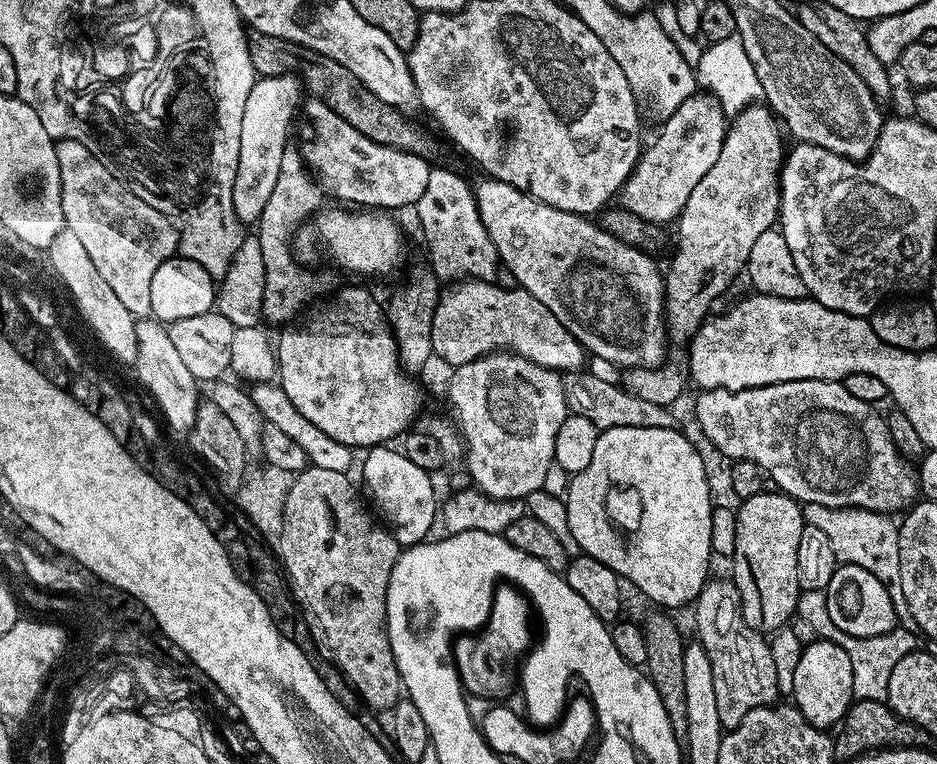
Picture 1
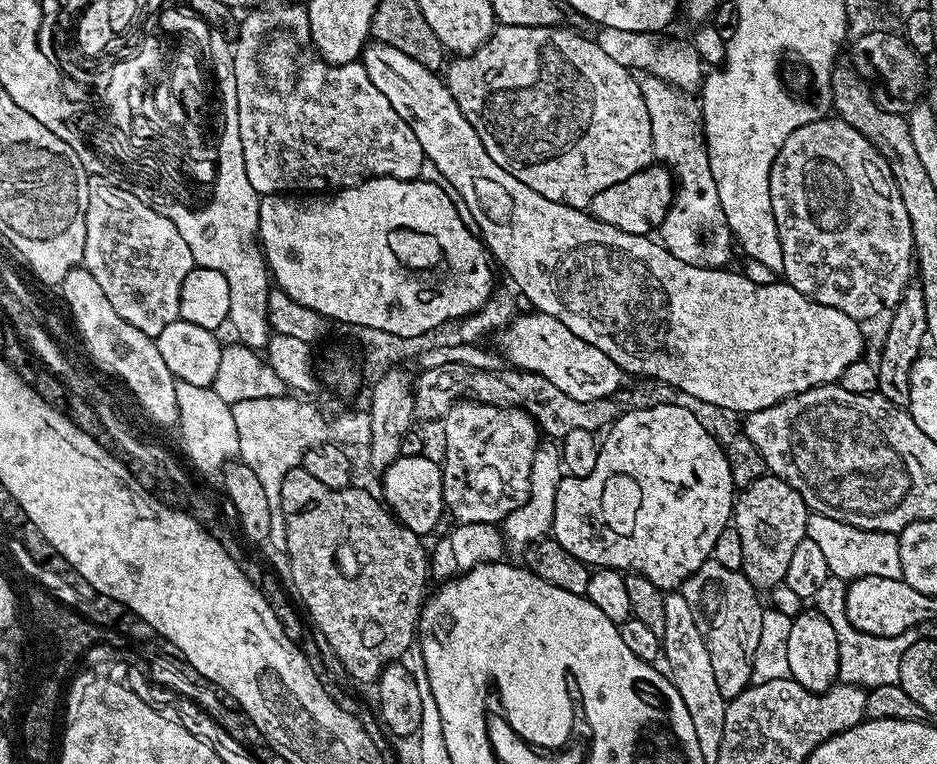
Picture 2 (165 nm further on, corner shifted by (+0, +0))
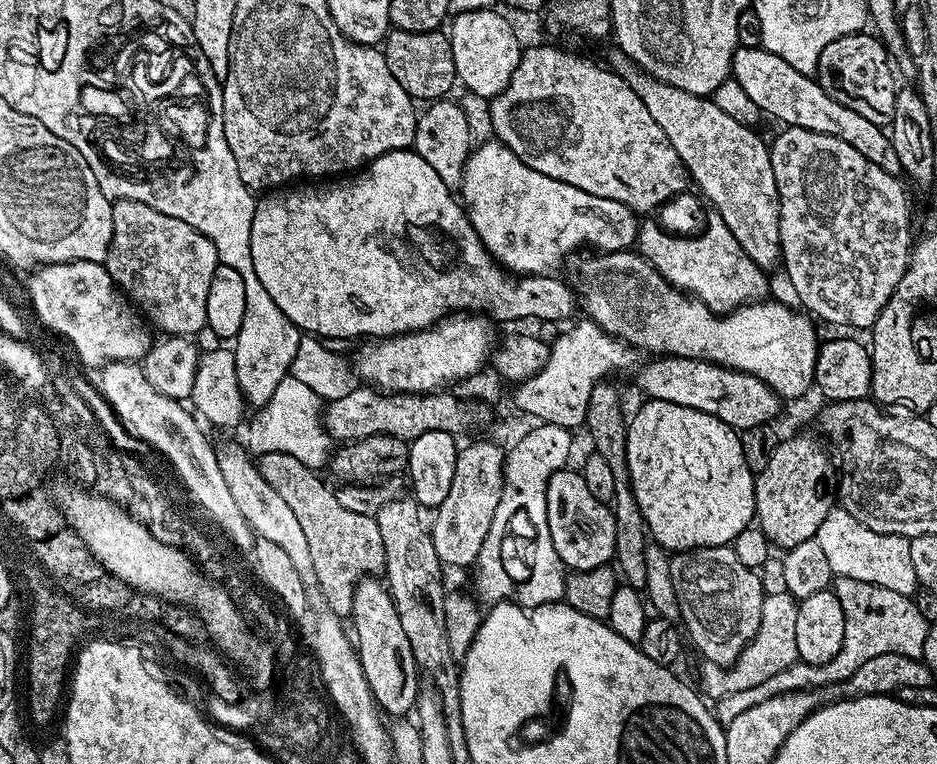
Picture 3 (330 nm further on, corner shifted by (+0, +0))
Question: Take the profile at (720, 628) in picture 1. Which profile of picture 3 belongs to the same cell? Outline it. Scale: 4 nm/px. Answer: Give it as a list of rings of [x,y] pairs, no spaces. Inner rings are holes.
[[[731,546],[678,552],[669,559],[668,565],[687,639],[688,636],[692,639],[693,646],[704,655],[707,663],[717,666],[733,664],[754,638],[758,622],[762,622],[766,587],[760,581],[761,573],[742,566]]]

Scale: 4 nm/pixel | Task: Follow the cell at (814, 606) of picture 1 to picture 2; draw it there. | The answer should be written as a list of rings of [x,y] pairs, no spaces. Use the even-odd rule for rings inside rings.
[[[829,574],[826,582],[822,582],[822,586],[818,586],[818,594],[814,598],[815,611],[826,616],[830,626],[834,626],[834,630],[838,634],[839,683],[858,684],[865,690],[887,684],[899,684],[902,654],[906,654],[908,647],[918,639],[916,632],[903,632],[897,636],[871,636],[858,631],[846,614],[847,593],[848,584],[838,579],[837,576]]]

